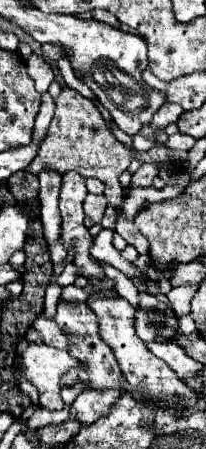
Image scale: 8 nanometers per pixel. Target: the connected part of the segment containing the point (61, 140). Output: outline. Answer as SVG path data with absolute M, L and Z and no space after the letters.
M64 87L60 97L56 99L56 113L48 127L48 135L40 143L40 149L38 149L38 155L34 157L34 161L28 165L28 173L34 173L38 177L42 173L42 169L58 171L58 173L76 169L78 173L82 173L82 177L100 179L106 185L108 203L114 207L120 207L124 189L122 189L118 177L130 167L130 163L134 159L140 163L182 165L188 161L188 151L174 151L174 149L166 149L166 147L152 147L150 151L128 149L112 135L112 131L104 123L102 113L96 109L96 105L90 99L82 97L78 91L74 91L70 87Z

